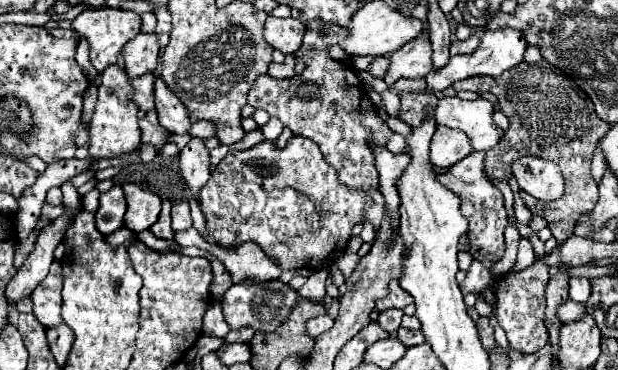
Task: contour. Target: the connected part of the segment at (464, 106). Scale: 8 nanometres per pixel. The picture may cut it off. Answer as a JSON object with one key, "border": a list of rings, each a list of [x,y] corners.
{"border":[[[443,97],[435,109],[435,119],[437,119],[437,125],[445,125],[451,129],[463,131],[469,137],[471,147],[475,151],[489,151],[503,137],[503,131],[493,123],[493,113],[495,113],[495,107],[487,99],[463,101],[459,97]]]}

